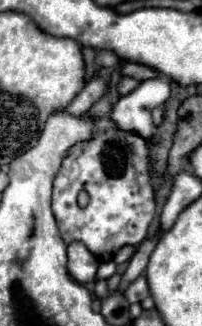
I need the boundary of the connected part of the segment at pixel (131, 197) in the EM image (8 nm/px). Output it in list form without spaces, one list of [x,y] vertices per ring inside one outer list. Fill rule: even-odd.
[[[99,118],[93,122],[93,138],[75,144],[69,154],[61,162],[61,170],[53,182],[53,214],[57,220],[59,234],[65,244],[83,242],[89,252],[101,260],[111,260],[117,250],[131,244],[137,246],[147,238],[149,226],[155,218],[155,192],[151,188],[151,172],[149,172],[149,142],[135,132],[119,132],[115,122],[109,118]],[[81,190],[89,192],[89,204],[81,208],[77,204],[77,194]]]

